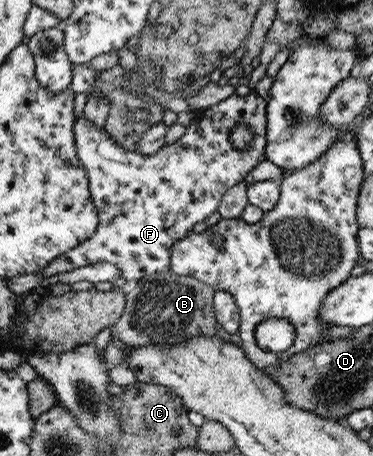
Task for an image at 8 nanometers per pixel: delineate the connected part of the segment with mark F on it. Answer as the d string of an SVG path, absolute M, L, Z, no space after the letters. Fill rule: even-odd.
M234 93L206 110L195 112L191 125L181 139L173 145L166 144L157 154L149 157L121 148L109 133L89 123L84 113L81 113L75 126L76 151L80 155L81 163L88 168L88 177L92 181L92 198L99 211L99 229L92 238L61 255L51 265L41 269L37 275L41 279L47 279L56 273L68 272L93 263L105 263L105 261L115 264L122 271L121 277L127 280L128 286L149 275L167 273L171 270L172 249L176 243L179 243L178 239L193 233L195 223L204 222L209 215L217 212L223 193L244 182L255 167L267 160L265 133L267 133L266 100L257 93L245 96ZM213 121L215 121L215 159L213 159L213 137L211 137ZM237 125L247 125L251 131L251 144L245 150L233 148L233 127Z

